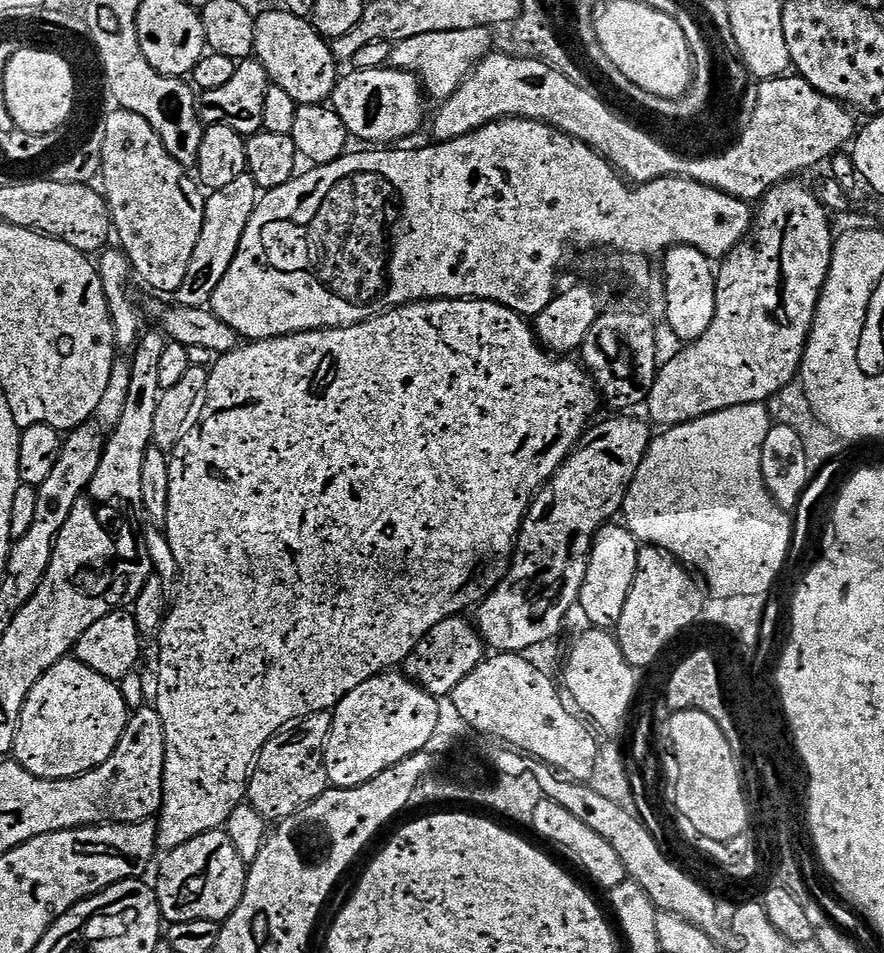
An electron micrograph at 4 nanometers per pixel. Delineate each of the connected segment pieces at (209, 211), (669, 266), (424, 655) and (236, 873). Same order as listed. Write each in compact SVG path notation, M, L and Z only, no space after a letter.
M242 175L234 178L227 186L215 189L204 201L204 221L202 234L198 238L198 246L194 246L194 258L190 258L190 270L186 270L186 278L182 278L182 286L174 294L174 300L182 308L203 308L211 305L214 290L218 290L218 282L226 278L226 270L230 270L230 262L234 262L234 254L242 242L242 234L256 208L258 189L254 178Z
M676 245L663 253L666 304L662 307L663 315L668 315L668 328L680 339L680 342L691 342L702 338L714 322L716 305L716 272L713 261L706 254L690 246Z
M463 615L451 616L431 628L418 642L414 651L404 659L402 672L409 680L437 698L451 697L452 691L486 659L486 645L476 631L473 621Z
M224 830L198 834L190 842L178 846L173 852L167 853L159 861L160 877L154 880L156 900L160 903L161 917L168 924L178 922L194 922L195 920L215 920L223 922L242 902L242 894L246 890L246 878L248 877L248 865L239 857L234 842Z

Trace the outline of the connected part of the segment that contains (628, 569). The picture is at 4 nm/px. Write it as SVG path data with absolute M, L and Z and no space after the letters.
M609 522L603 525L595 535L590 550L586 578L578 598L579 611L582 610L585 618L591 623L589 625L596 630L615 629L619 618L622 616L626 596L630 592L630 586L633 585L633 580L637 574L640 542L625 525L618 524L616 526L616 524Z

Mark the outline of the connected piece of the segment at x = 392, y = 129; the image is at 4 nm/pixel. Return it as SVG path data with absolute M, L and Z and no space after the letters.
M358 68L337 79L330 97L330 107L342 118L349 137L369 140L372 146L392 146L404 142L420 127L425 127L425 93L409 73L400 68Z

